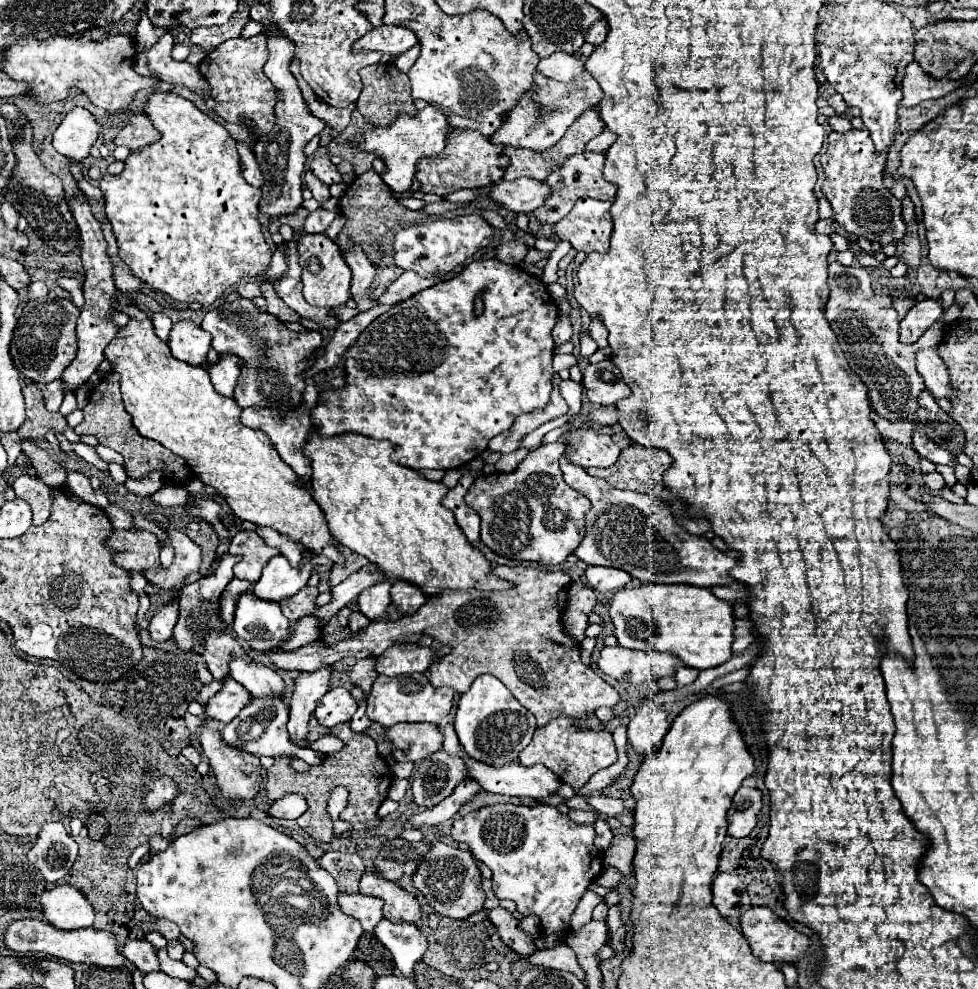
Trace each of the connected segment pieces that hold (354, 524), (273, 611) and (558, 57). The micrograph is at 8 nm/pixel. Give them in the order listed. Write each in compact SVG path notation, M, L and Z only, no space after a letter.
M317 431L311 433L311 439L307 441L303 453L313 461L313 479L311 479L311 491L313 491L313 499L317 501L317 505L323 509L325 513L325 519L327 519L327 525L329 525L329 531L331 535L345 547L349 547L351 551L363 555L369 559L369 563L375 563L379 565L379 571L383 569L383 573L387 575L387 579L401 579L401 581L407 581L407 583L413 583L415 587L419 587L427 597L435 597L439 593L443 593L443 589L511 589L515 587L511 581L503 581L499 577L493 575L493 567L491 563L483 557L483 553L479 549L475 549L463 535L463 531L459 531L457 523L455 523L455 517L451 515L451 511L447 511L443 505L441 505L441 499L445 497L447 493L447 487L443 483L433 483L433 481L427 481L423 479L417 471L413 469L407 469L399 463L393 463L391 461L391 451L393 451L393 445L389 441L375 441L375 439L365 439L365 437L359 437L359 435L337 435L333 439L323 439Z
M247 591L245 595L239 595L235 603L235 621L233 631L239 639L243 639L253 651L269 651L279 647L281 639L289 637L289 621L281 613L279 603L271 603L265 599L259 599L253 591Z
M555 53L551 57L545 57L537 65L537 73L569 83L575 79L577 73L583 71L583 57L581 55L567 55L567 53Z

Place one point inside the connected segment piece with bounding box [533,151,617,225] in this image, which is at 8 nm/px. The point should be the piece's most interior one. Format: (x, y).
(581, 175)

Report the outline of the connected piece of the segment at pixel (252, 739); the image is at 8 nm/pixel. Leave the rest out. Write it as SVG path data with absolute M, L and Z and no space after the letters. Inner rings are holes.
M273 695L267 699L255 699L251 697L251 703L243 707L239 717L235 717L231 723L227 723L221 731L221 737L231 747L239 747L243 751L249 751L257 757L277 757L277 755L291 755L304 760L306 763L318 765L323 760L323 754L310 747L295 747L287 737L287 719L289 719L289 703L285 695Z

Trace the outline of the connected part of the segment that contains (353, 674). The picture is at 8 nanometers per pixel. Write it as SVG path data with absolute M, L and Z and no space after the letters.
M375 657L359 659L359 661L351 667L351 671L349 671L351 683L357 685L365 695L369 695L375 677L377 677L377 673L375 673Z

